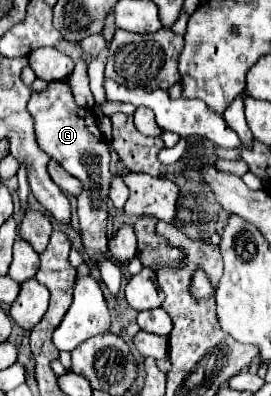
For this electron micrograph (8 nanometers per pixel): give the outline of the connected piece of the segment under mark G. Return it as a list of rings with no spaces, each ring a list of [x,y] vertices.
[[[65,81],[49,83],[45,91],[33,93],[27,109],[35,119],[35,135],[39,147],[83,184],[83,191],[77,196],[81,239],[87,257],[97,265],[101,257],[107,257],[107,189],[111,181],[109,145],[99,131],[95,115],[89,109],[75,105]]]

